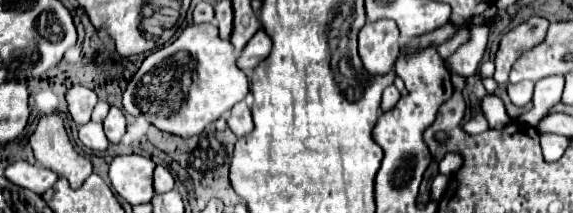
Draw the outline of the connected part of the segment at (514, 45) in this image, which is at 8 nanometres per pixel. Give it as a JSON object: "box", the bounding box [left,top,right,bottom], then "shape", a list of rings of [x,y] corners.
{"box":[495,16,549,84],"shape":[[[533,16],[527,22],[515,26],[513,30],[509,30],[497,48],[495,54],[495,82],[503,84],[509,78],[509,70],[513,66],[513,62],[527,50],[531,50],[533,46],[537,46],[547,32],[549,22],[545,18]]]}

